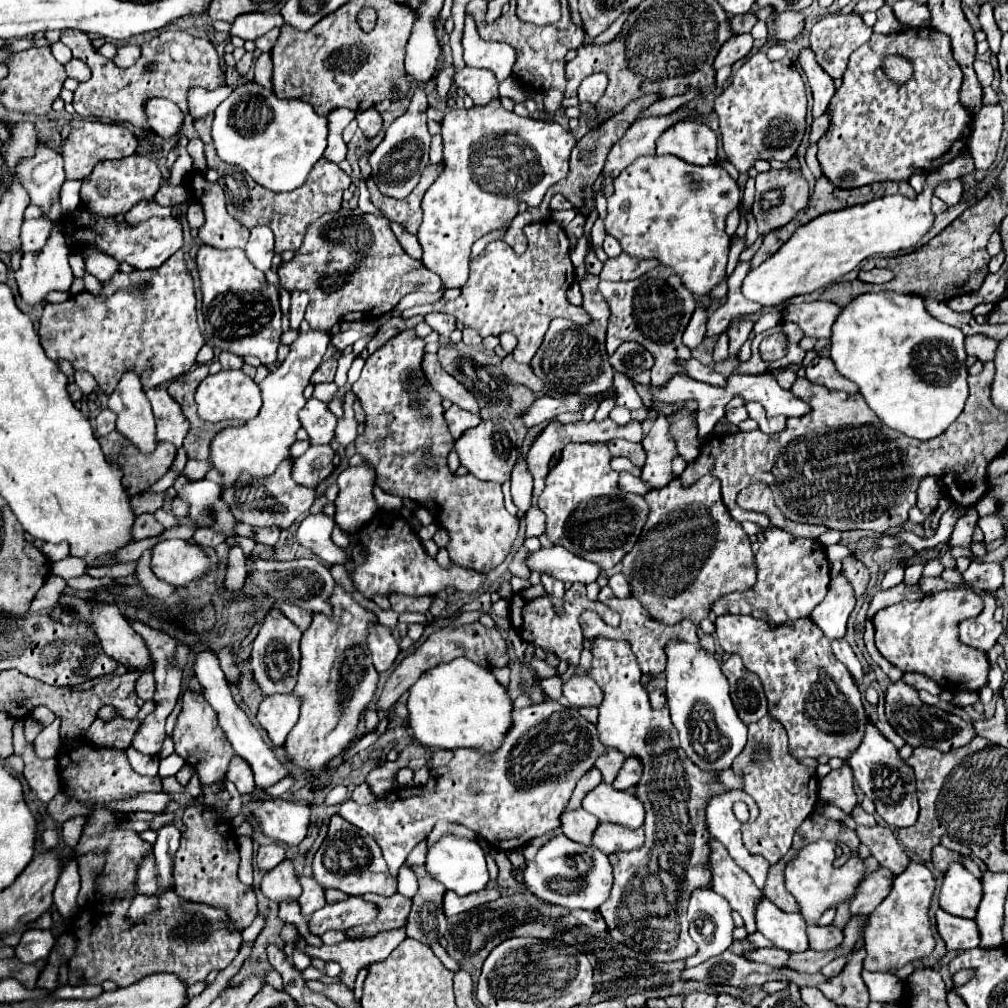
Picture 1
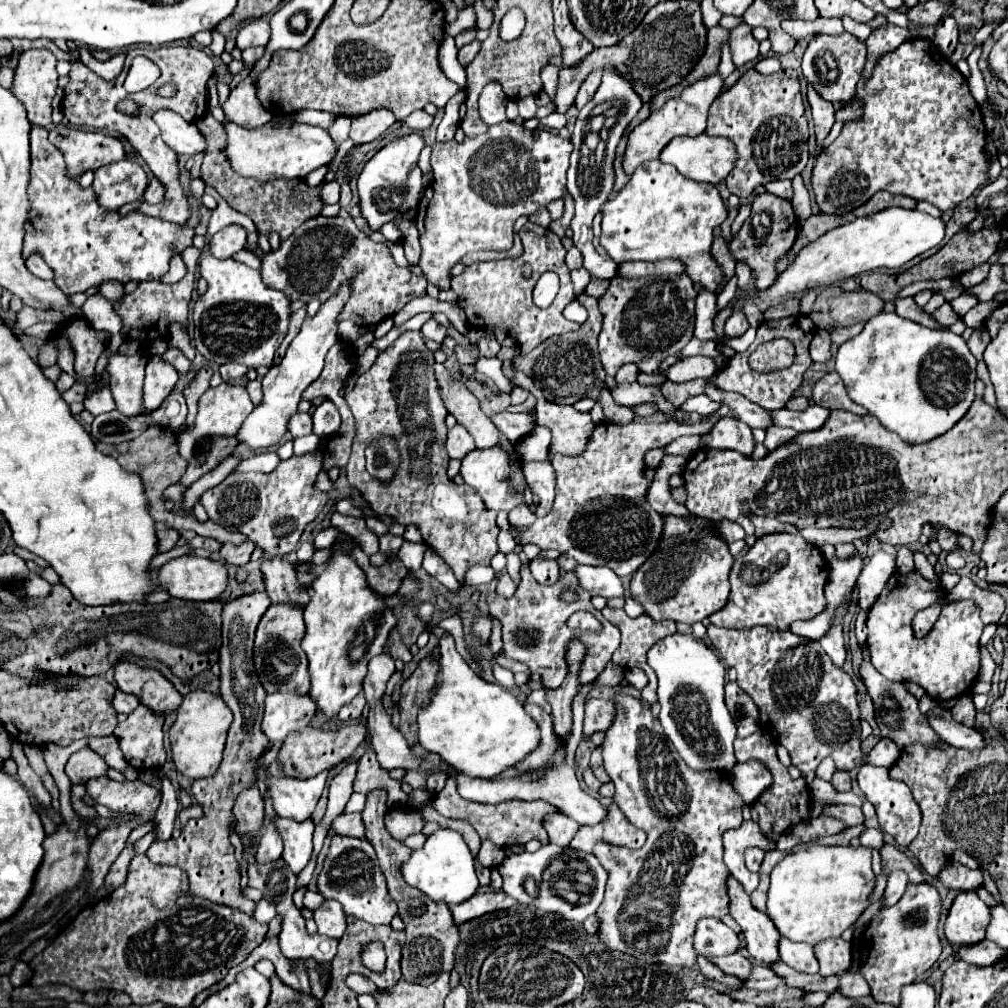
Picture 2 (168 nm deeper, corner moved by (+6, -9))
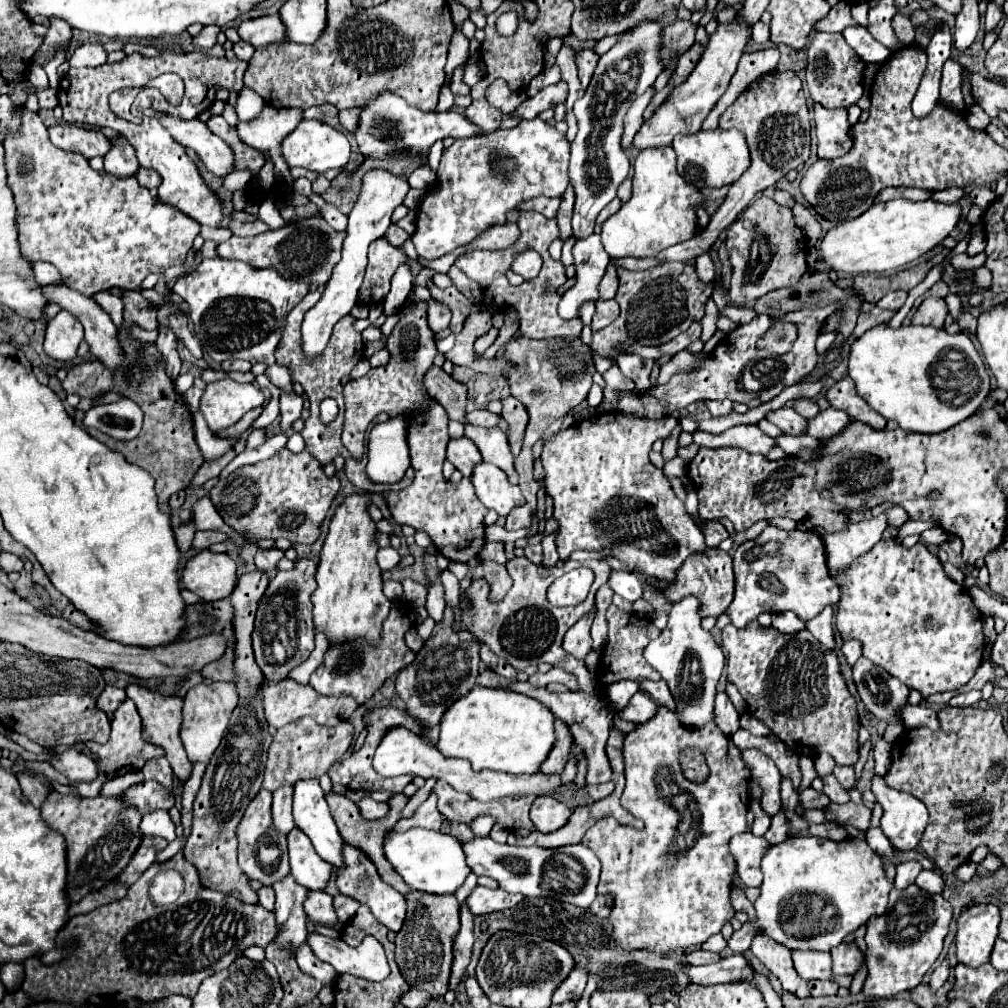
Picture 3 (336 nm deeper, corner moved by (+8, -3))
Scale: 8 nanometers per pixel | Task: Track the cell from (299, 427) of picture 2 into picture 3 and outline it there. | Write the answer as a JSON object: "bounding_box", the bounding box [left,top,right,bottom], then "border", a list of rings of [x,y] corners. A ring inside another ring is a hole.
{"bounding_box":[280,391,302,431],"border":[[[294,391],[280,395],[280,429],[290,431],[294,421],[302,415],[302,397]]]}

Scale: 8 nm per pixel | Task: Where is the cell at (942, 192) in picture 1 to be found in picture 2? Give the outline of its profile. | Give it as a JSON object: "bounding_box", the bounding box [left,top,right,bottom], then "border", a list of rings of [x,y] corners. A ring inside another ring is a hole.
{"bounding_box":[812,39,990,215],"border":[[[910,39],[908,43],[902,43],[896,51],[884,55],[876,69],[874,69],[874,75],[870,79],[860,79],[858,83],[858,93],[854,99],[862,99],[862,119],[860,121],[846,121],[842,133],[838,135],[838,139],[828,145],[818,157],[816,157],[816,165],[814,165],[814,171],[812,171],[812,187],[814,187],[814,193],[816,193],[816,203],[820,207],[822,213],[828,213],[828,215],[846,215],[850,211],[854,211],[856,207],[864,205],[874,193],[878,191],[888,191],[888,193],[894,193],[894,195],[906,195],[906,197],[912,197],[916,201],[928,201],[932,205],[936,205],[938,209],[942,211],[948,211],[948,209],[954,209],[960,201],[968,199],[972,195],[972,191],[976,191],[978,187],[984,187],[988,185],[988,169],[990,169],[990,159],[988,159],[988,153],[984,153],[984,147],[986,147],[986,127],[984,127],[984,121],[982,121],[982,109],[980,105],[976,103],[976,99],[970,95],[970,89],[968,89],[968,81],[966,77],[952,65],[948,63],[948,59],[944,59],[944,55],[940,55],[940,51],[936,51],[936,47],[932,47],[932,41],[928,39]]]}

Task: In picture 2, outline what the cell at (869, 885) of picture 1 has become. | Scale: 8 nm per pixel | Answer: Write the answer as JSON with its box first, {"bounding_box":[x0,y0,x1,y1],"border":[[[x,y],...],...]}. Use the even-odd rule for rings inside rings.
{"bounding_box":[884,869,908,907],"border":[[[900,869],[892,871],[890,877],[888,877],[888,885],[886,885],[886,891],[884,891],[884,901],[886,901],[886,907],[892,907],[896,901],[900,901],[900,897],[904,895],[904,887],[908,885],[908,875]]]}

